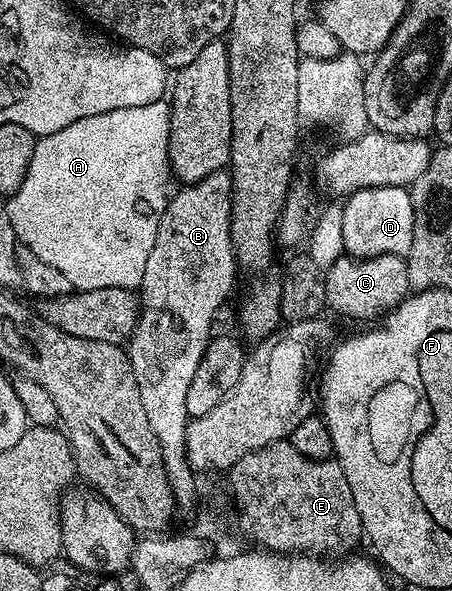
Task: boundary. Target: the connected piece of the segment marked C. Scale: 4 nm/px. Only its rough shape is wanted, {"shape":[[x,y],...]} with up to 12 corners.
{"shape":[[344,253],[324,274],[327,307],[351,319],[408,295],[402,255]]}

